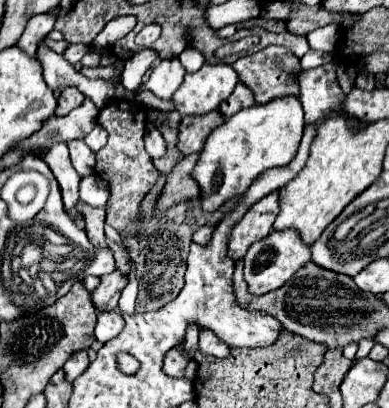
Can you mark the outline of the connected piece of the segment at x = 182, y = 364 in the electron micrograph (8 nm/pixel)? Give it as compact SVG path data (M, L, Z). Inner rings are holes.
M182 344L172 348L170 354L166 354L163 360L164 372L174 378L182 378L185 374L186 364L188 360L182 356Z

